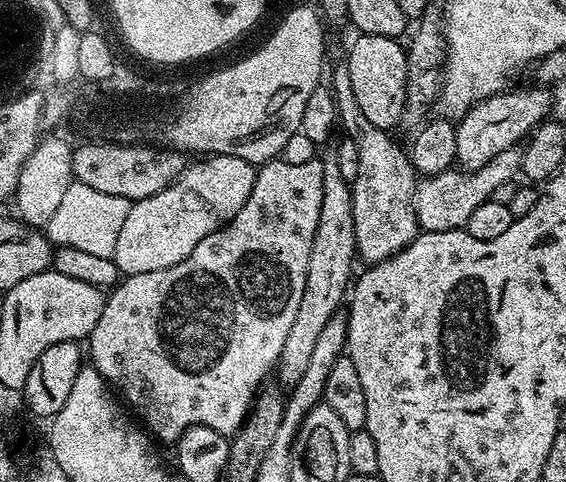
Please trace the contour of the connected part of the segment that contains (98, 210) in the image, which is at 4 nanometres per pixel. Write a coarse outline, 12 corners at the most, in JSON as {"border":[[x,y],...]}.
{"border":[[73,181],[42,230],[56,247],[110,259],[126,197]]}

